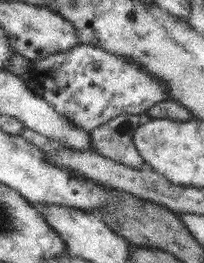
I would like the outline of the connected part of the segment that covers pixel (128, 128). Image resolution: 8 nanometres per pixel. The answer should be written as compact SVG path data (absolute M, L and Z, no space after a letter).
M122 114L91 131L94 149L101 155L133 168L142 167L144 158L134 145L134 134L145 118Z

